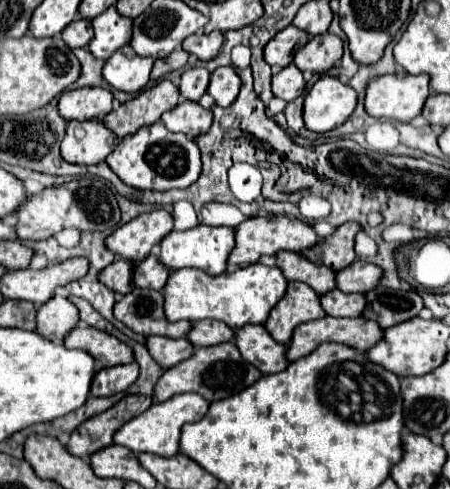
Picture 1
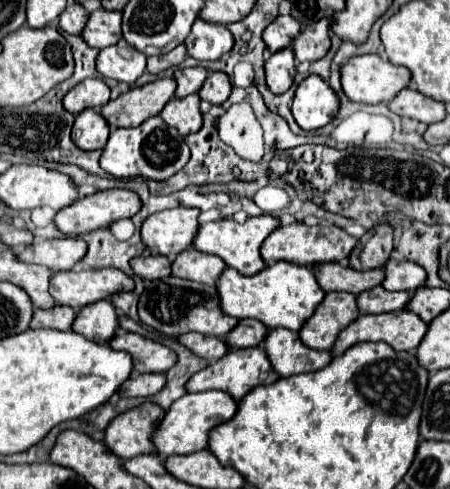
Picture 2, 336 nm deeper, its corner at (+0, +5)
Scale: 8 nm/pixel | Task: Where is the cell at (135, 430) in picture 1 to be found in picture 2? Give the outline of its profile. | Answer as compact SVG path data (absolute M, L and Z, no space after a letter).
M208 390L200 394L186 394L180 400L172 404L172 408L166 412L164 420L160 422L158 430L154 432L154 444L162 458L170 454L192 454L198 450L204 450L208 446L208 434L214 426L224 424L234 418L238 412L236 400L220 390Z

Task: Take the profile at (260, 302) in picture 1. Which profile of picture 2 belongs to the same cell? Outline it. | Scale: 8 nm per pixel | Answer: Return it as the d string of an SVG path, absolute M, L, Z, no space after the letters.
M276 262L254 276L244 276L234 268L226 268L218 280L222 310L234 318L254 318L272 328L288 328L298 332L302 324L316 312L326 292L318 286L314 272L292 262Z

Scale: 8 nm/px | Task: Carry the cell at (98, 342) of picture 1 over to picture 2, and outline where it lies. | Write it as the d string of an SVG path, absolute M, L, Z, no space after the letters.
M132 332L114 336L110 346L114 350L124 350L124 352L132 354L134 356L134 372L138 372L138 374L144 374L144 372L146 374L150 374L150 372L164 374L178 362L176 354L168 346L148 340L140 334L132 334Z

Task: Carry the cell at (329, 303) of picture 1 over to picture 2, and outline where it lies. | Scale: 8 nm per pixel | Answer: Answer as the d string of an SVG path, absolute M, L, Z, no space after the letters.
M376 286L358 296L358 308L362 314L384 314L406 308L412 292L390 292L382 286Z

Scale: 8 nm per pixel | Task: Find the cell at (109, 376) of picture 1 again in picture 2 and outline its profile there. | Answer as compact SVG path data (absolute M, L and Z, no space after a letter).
M132 374L122 388L118 390L118 396L152 396L160 392L166 386L166 376L164 374Z

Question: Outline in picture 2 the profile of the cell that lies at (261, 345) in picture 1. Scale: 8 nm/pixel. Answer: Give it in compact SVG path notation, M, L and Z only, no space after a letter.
M288 328L270 330L264 348L270 362L274 364L274 370L282 378L322 370L332 360L330 352L312 350L304 346L298 332L292 332Z

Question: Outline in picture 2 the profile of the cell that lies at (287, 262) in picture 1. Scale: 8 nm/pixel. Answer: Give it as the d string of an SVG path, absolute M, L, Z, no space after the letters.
M326 262L326 264L314 264L314 276L326 292L344 290L344 292L358 296L364 290L380 286L384 280L384 270L376 268L376 270L358 272L344 262L342 264L340 262Z

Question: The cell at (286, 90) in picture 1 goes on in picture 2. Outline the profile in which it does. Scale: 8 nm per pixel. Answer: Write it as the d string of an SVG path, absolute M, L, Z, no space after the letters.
M284 48L272 54L266 60L264 70L266 70L266 86L270 88L270 92L284 94L292 86L292 76L296 74L296 62L292 50Z

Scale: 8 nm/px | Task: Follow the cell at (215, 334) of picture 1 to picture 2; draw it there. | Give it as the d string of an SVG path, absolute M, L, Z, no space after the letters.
M244 318L238 322L238 326L226 336L226 344L236 350L236 348L250 348L250 346L262 346L264 338L268 334L268 328L258 322Z

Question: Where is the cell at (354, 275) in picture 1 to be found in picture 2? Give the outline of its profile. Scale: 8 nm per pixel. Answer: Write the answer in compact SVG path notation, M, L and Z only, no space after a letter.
M390 258L384 266L386 278L382 282L384 288L388 290L406 290L414 292L418 286L426 282L426 270L410 260L394 260Z

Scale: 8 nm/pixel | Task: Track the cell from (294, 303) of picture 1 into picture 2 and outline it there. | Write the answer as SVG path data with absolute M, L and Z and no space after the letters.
M330 292L318 306L314 316L300 330L300 340L314 350L328 350L334 346L338 332L360 316L356 296L350 292Z

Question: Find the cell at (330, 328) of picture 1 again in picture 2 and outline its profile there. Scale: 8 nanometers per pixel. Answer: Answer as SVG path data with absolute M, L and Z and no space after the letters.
M396 310L396 312L386 312L386 314L364 314L360 316L358 320L354 320L346 330L340 332L334 348L332 348L332 354L342 354L346 352L350 346L358 344L358 342L386 342L390 344L394 350L406 350L406 352L412 352L420 346L422 338L426 336L428 332L428 324L414 312L410 310Z

